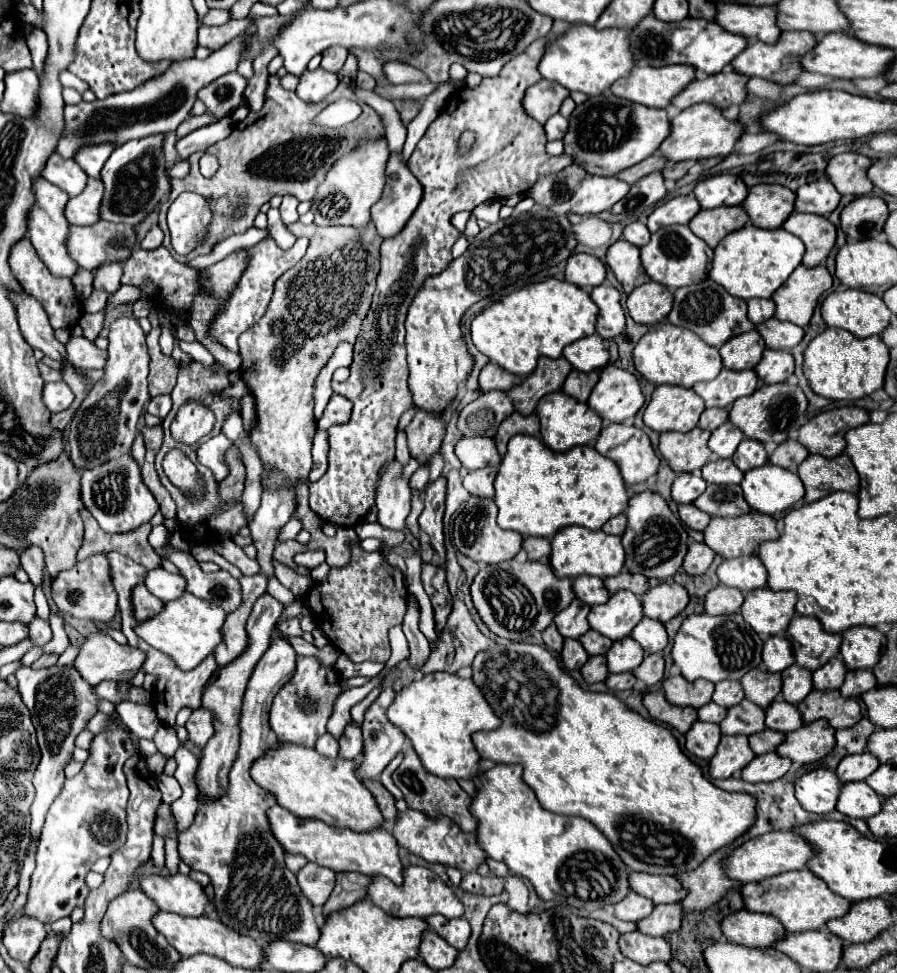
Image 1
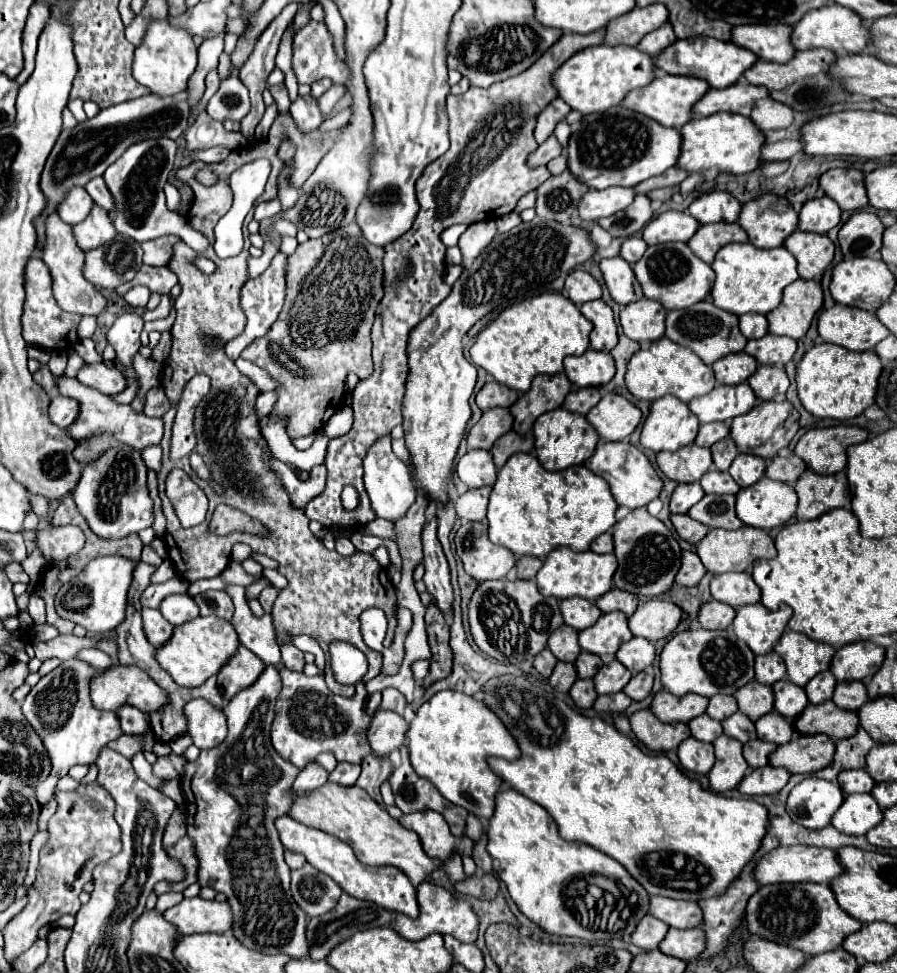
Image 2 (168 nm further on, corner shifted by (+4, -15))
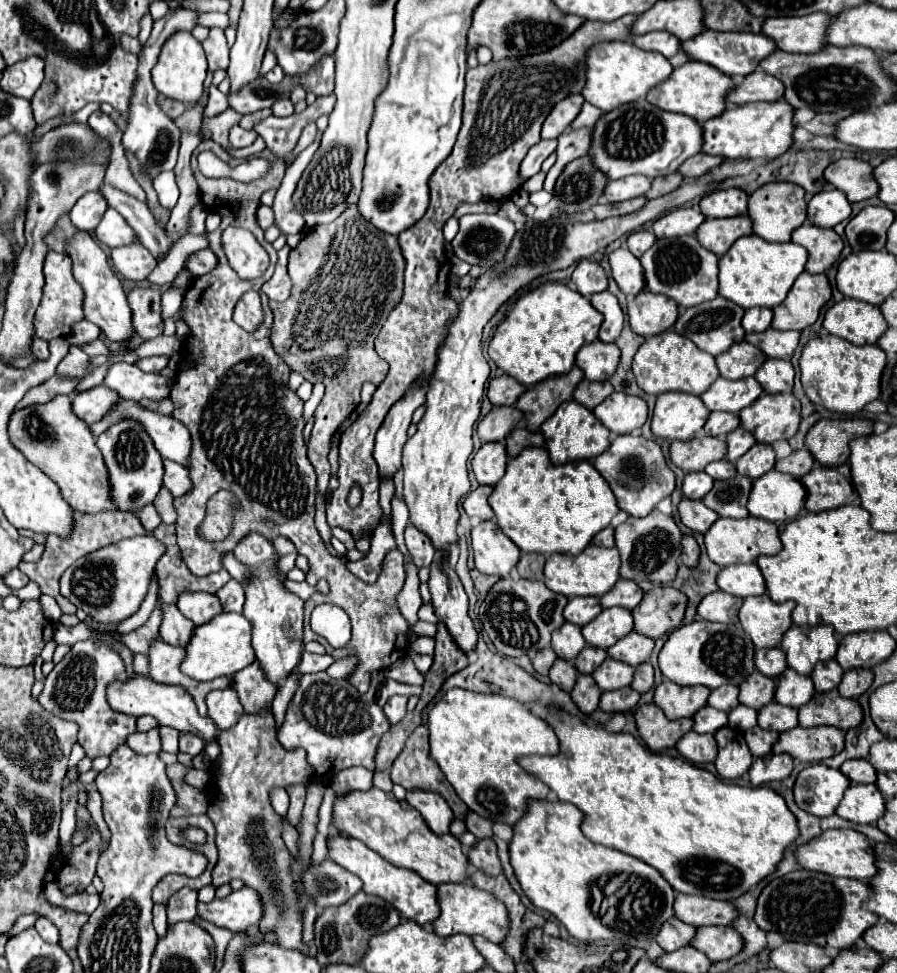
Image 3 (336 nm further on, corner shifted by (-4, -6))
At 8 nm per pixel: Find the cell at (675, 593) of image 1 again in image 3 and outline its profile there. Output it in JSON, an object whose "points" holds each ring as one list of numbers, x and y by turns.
{"points":[[655,586,645,592,641,604,633,608,637,632,659,638,681,626,687,608,687,596,671,586]]}

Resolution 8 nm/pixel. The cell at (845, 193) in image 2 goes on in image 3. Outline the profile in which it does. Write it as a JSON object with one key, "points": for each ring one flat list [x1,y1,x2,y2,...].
{"points":[[839,158,825,168,825,180,847,194,849,202,869,200,879,188,869,162,857,158]]}

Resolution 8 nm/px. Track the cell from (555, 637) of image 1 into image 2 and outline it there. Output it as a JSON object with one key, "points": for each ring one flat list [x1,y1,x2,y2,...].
{"points":[[543,649,537,657,535,657,535,661,533,661,533,667,537,669,537,673,541,675,541,677,549,677,551,673,553,673,553,667,555,667,555,663,557,663,557,659,555,659,555,655,549,651,549,649]]}

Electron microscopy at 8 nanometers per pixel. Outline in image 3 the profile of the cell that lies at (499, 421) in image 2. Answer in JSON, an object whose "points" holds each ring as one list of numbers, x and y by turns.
{"points":[[495,406,477,426,477,434,483,442,499,442,519,422,519,412,513,406]]}

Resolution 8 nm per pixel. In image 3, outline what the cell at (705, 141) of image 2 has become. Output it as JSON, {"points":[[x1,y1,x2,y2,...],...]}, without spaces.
{"points":[[757,102,745,106,729,106,723,114,703,124,703,148,701,152,721,156,729,160,773,160,781,156,793,144,793,108,787,102]]}

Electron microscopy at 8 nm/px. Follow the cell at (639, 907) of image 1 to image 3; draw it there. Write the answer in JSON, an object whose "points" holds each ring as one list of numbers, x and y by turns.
{"points":[[673,916,673,918,669,918,669,920,661,926,661,930,659,930,659,934,657,934,657,944,659,944,665,952,679,950,681,946,687,946,687,944,689,944,689,940,693,938,693,934,695,934,695,928,693,928,693,926,681,922,679,918]]}

